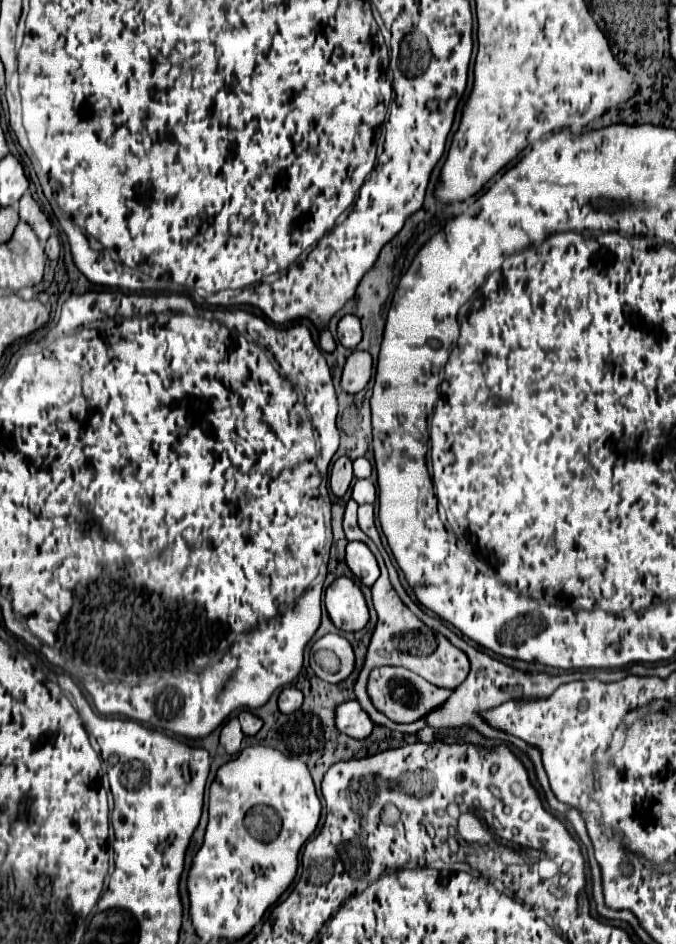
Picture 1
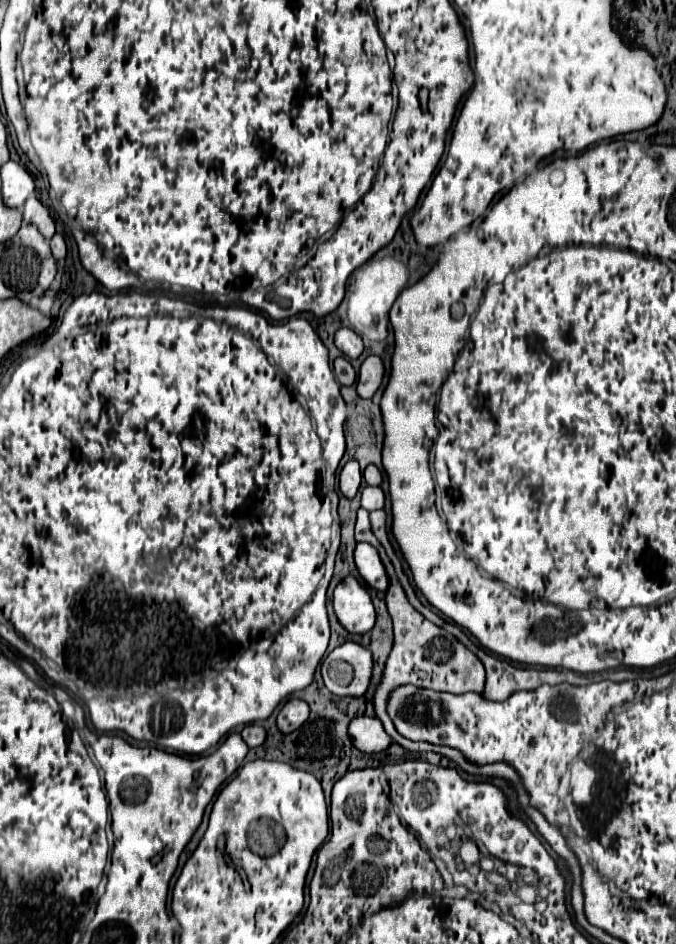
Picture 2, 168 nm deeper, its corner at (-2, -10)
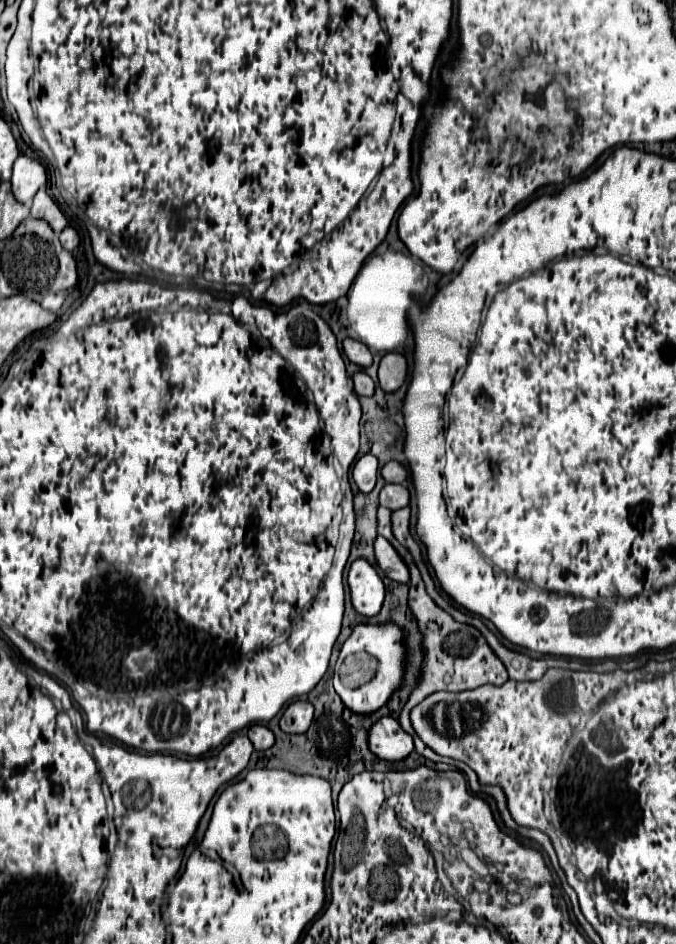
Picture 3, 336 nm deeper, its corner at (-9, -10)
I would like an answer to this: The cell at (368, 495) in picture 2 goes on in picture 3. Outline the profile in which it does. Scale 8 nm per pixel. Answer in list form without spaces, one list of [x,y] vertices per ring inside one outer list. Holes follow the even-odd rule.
[[[385,485],[379,493],[379,505],[391,511],[409,505],[409,491],[403,485]]]

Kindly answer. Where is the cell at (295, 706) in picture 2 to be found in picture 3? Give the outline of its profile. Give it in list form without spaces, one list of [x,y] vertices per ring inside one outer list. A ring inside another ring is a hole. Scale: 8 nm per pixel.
[[[299,699],[285,709],[279,725],[285,733],[305,733],[311,721],[313,721],[313,705],[305,699]]]

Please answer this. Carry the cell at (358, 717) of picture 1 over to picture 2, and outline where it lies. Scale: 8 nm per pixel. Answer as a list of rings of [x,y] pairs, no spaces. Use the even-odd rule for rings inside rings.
[[[356,717],[348,731],[354,747],[362,753],[380,753],[386,751],[392,743],[392,737],[384,731],[380,719],[376,717]]]

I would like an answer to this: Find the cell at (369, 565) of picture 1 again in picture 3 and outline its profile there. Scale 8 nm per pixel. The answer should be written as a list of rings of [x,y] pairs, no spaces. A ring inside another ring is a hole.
[[[385,537],[375,539],[375,561],[379,569],[397,583],[409,583],[409,571],[407,565],[401,561],[397,551],[391,547],[391,543]]]

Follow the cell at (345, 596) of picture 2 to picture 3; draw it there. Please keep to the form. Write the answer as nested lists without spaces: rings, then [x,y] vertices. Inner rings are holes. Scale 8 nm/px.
[[[357,559],[349,569],[347,581],[355,611],[363,617],[375,617],[381,611],[385,597],[385,587],[377,571],[365,559]]]

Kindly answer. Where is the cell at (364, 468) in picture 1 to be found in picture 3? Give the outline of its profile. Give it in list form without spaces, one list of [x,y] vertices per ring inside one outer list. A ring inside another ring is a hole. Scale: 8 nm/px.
[[[391,461],[391,463],[381,467],[381,477],[385,479],[385,483],[403,483],[407,477],[407,471],[401,463]]]

